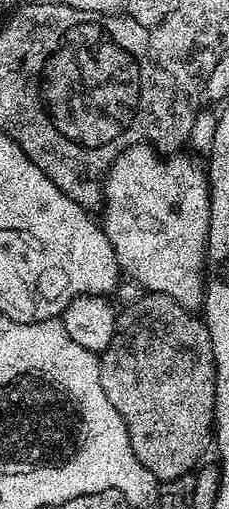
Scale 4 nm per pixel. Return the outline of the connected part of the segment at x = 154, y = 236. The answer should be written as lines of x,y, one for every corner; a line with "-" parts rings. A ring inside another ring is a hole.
130,146
107,169
101,183
101,193
101,225
105,236
109,238
109,244
115,248
120,271
130,281
141,284
144,291
164,294
177,300
177,304
186,310
198,311
203,304
211,207
211,188
204,167
186,158
183,152
163,157
154,146

